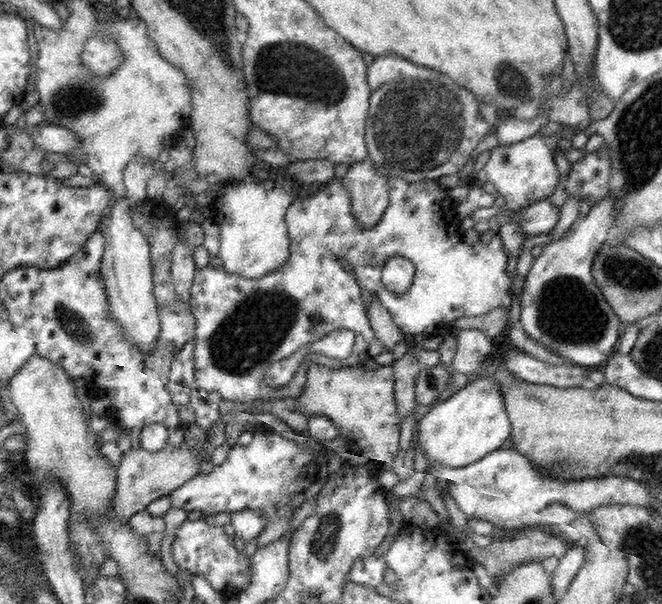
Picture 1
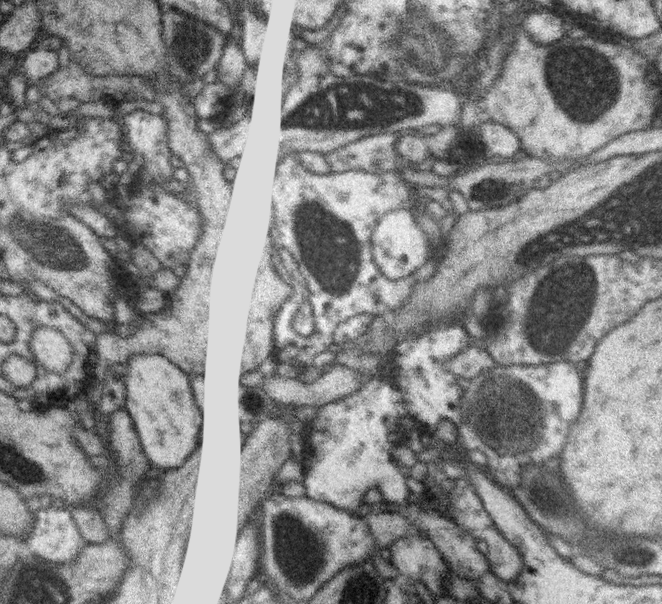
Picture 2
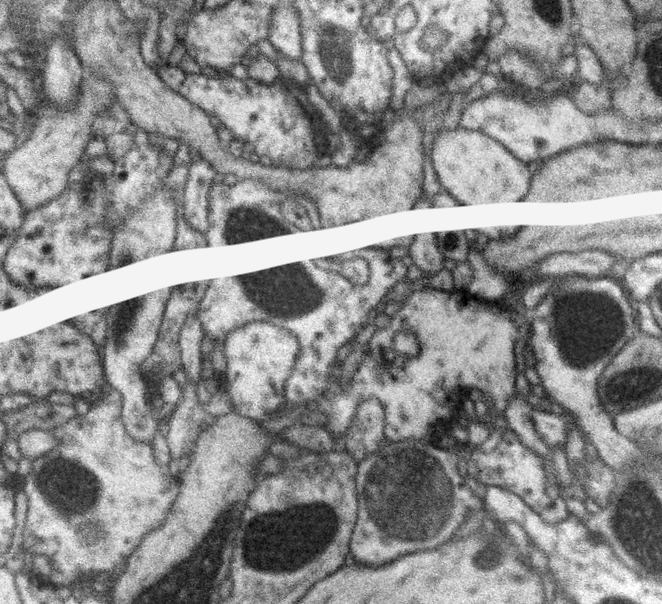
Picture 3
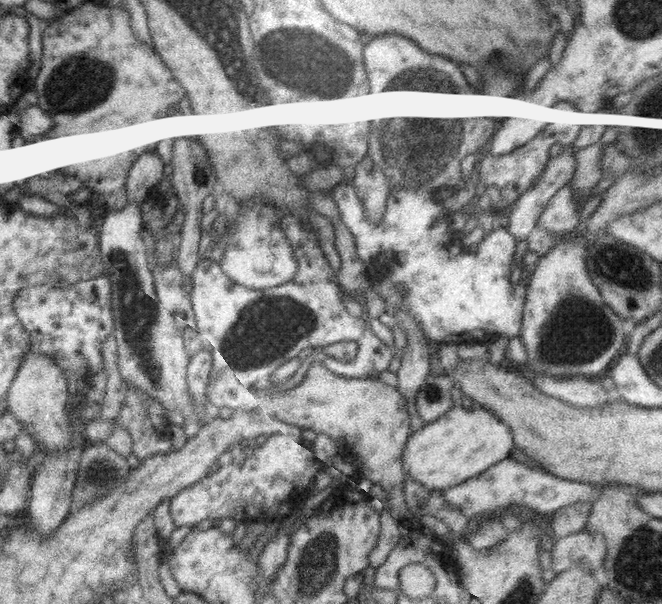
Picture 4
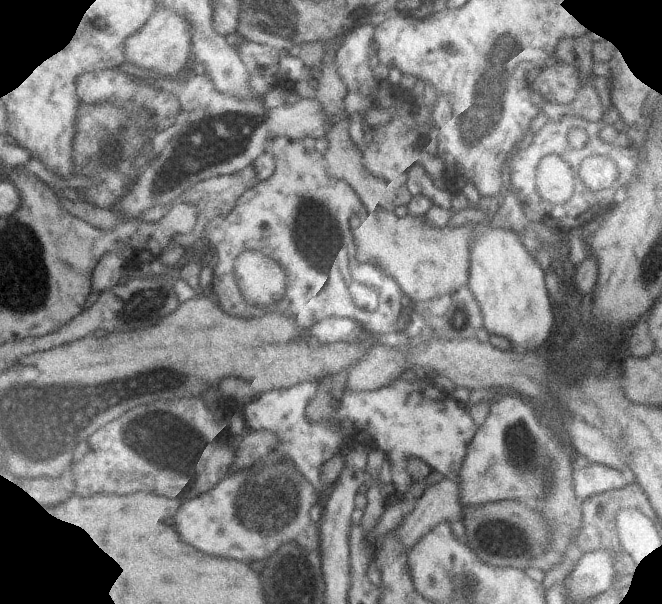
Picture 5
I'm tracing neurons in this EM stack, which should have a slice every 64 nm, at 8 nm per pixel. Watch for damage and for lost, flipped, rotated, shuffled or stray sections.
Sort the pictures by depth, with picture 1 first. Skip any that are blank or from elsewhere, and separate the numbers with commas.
1, 3, 4, 2, 5

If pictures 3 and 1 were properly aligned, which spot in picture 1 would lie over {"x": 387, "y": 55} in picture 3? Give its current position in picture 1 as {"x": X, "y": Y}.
{"x": 375, "y": 544}

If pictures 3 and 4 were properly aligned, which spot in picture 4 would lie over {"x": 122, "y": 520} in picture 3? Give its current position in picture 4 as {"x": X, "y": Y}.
{"x": 137, "y": 63}

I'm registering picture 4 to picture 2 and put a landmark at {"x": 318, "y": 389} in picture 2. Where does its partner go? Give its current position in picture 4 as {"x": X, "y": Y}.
{"x": 411, "y": 332}

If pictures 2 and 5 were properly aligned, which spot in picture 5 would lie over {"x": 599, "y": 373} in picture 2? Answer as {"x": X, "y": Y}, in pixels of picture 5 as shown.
{"x": 166, "y": 537}

